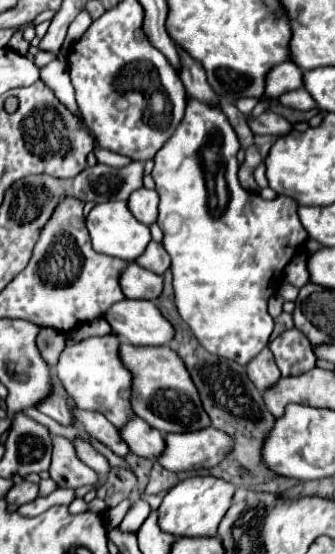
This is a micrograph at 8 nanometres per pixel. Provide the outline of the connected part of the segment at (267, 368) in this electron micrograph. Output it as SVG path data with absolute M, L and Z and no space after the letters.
M269 348L263 350L259 354L259 358L253 358L253 362L247 366L247 374L249 374L251 382L263 392L273 388L281 378L279 368L275 366L275 360L273 360L273 354Z

